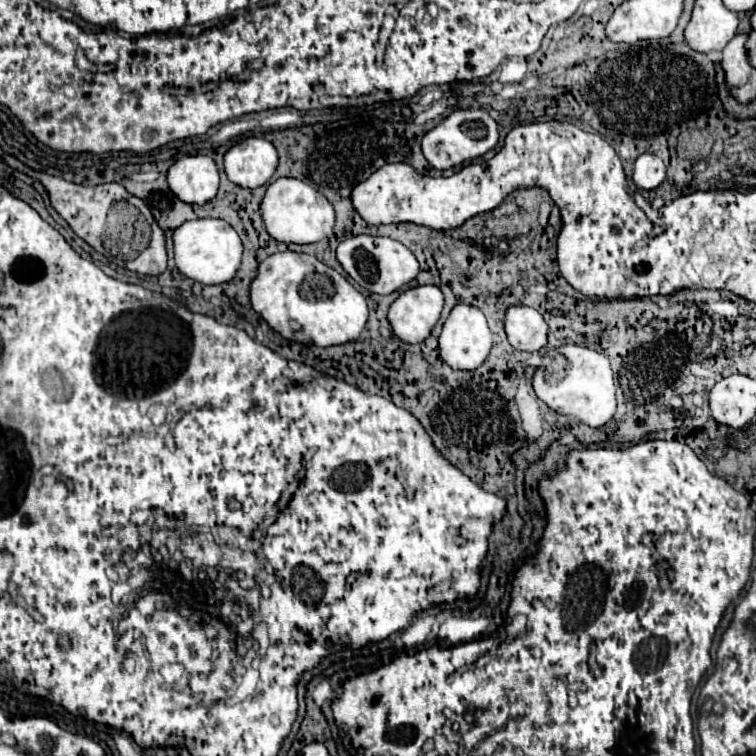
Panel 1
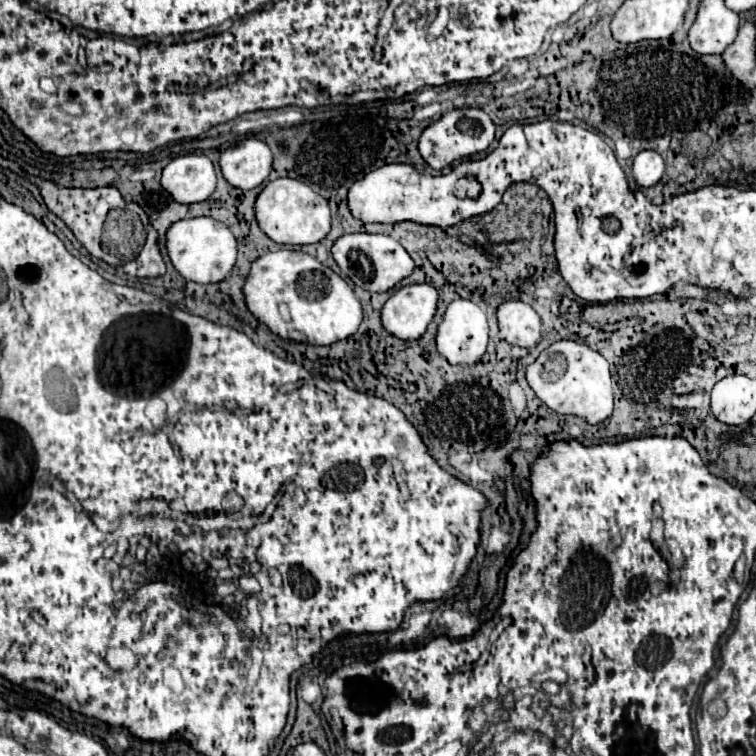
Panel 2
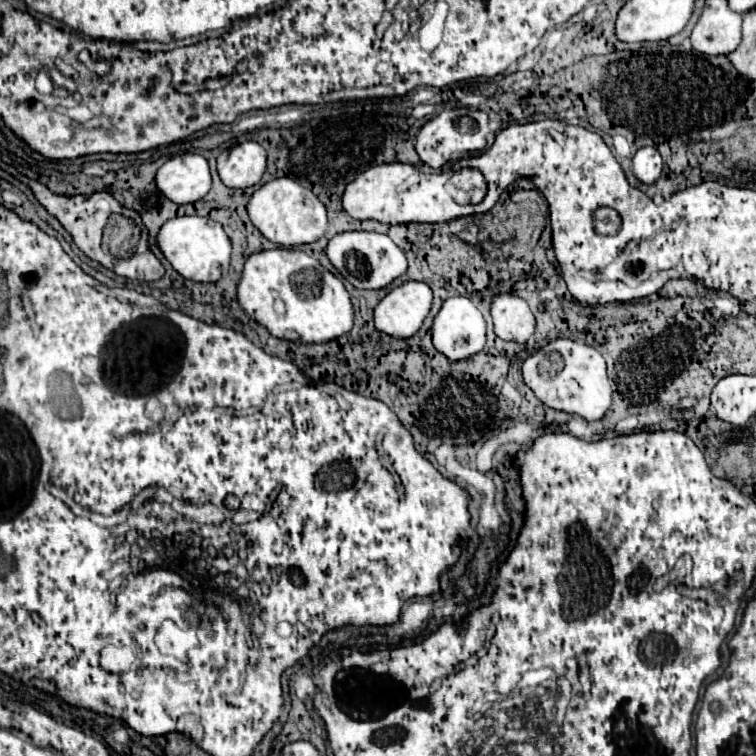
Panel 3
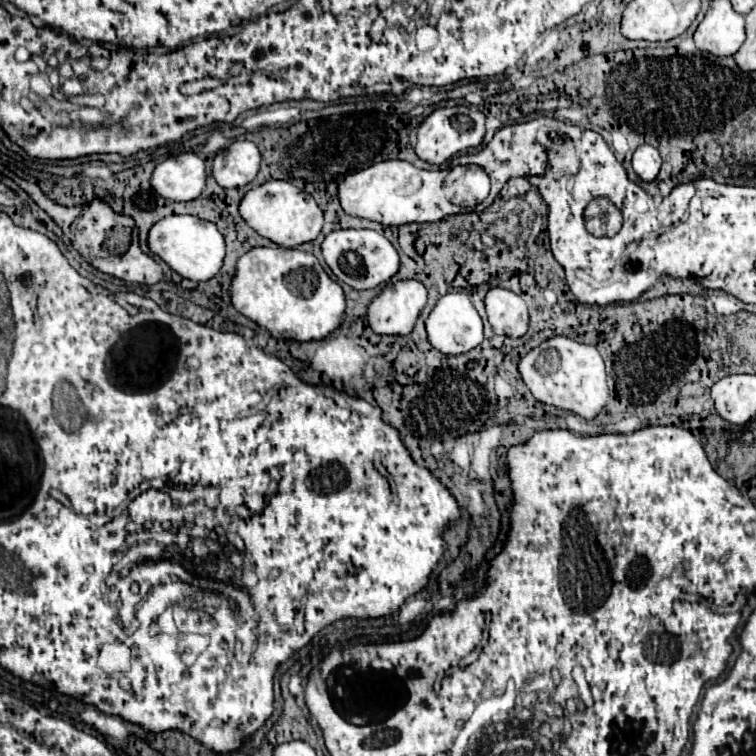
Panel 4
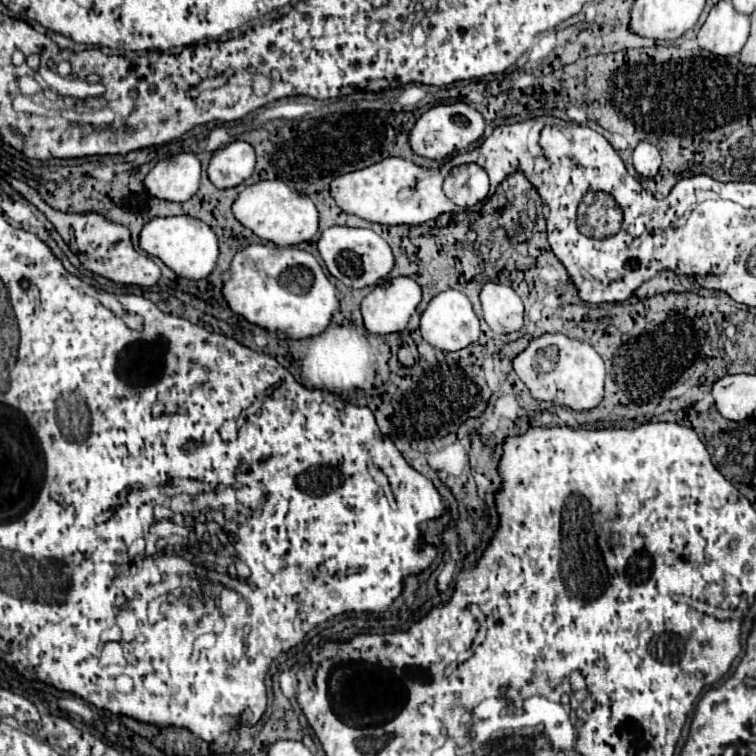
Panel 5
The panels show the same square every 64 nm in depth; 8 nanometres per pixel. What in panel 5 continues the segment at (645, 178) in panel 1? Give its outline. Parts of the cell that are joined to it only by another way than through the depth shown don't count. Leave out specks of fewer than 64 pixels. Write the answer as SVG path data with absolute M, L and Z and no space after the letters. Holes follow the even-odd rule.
M640 142L634 148L634 168L640 176L652 178L660 168L660 152L650 142Z

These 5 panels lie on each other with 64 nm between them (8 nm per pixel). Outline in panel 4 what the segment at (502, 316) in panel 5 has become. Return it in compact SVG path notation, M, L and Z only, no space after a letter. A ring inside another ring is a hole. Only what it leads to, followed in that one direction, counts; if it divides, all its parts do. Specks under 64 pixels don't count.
M490 288L484 298L488 322L494 334L518 338L528 330L528 310L524 300L506 288Z

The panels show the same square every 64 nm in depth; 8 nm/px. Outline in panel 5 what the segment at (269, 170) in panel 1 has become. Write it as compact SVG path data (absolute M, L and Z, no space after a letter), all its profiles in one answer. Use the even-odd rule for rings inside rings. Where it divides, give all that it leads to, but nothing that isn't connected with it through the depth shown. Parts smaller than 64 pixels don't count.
M230 142L216 150L208 164L208 178L216 188L232 188L254 172L256 156L248 142Z

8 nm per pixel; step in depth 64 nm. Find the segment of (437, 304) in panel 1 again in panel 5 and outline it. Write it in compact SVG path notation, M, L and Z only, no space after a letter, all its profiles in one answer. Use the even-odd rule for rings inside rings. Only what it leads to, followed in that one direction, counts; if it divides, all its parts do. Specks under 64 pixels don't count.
M392 278L390 282L374 286L360 304L366 330L372 334L404 330L420 300L422 288L412 278Z

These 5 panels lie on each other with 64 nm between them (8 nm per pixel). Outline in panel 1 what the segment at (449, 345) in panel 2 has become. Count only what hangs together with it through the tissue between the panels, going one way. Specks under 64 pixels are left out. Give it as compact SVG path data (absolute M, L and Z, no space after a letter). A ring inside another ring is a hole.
M456 304L448 316L448 320L444 322L442 326L442 334L440 334L440 356L446 364L450 364L452 368L458 368L458 370L474 370L478 368L490 348L492 348L492 334L490 334L490 328L488 328L488 322L486 322L486 316L480 308L472 306L472 304Z

